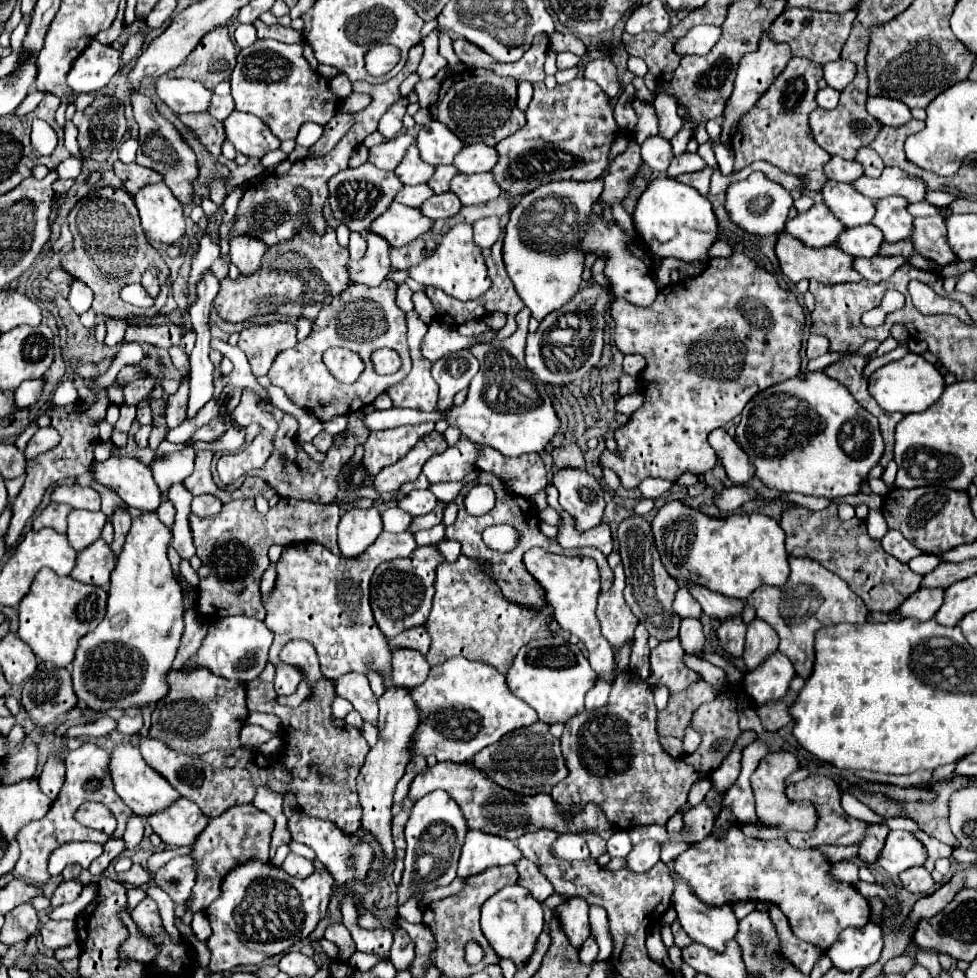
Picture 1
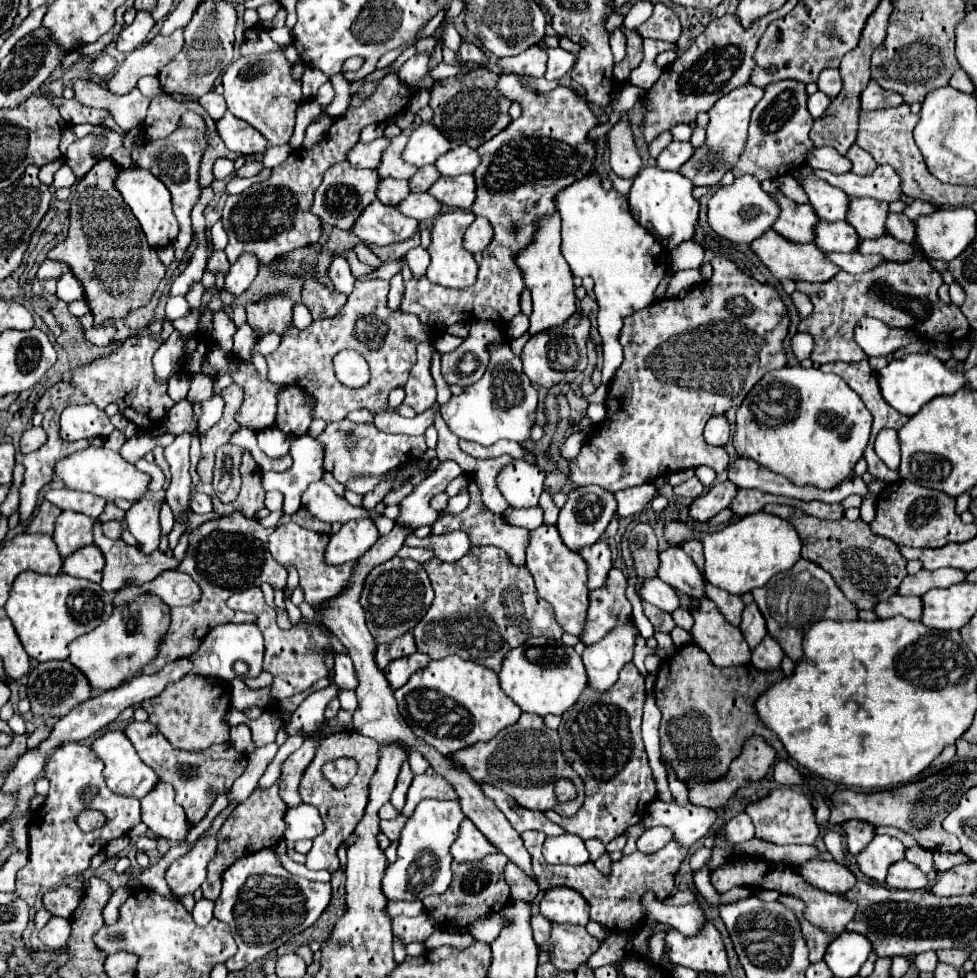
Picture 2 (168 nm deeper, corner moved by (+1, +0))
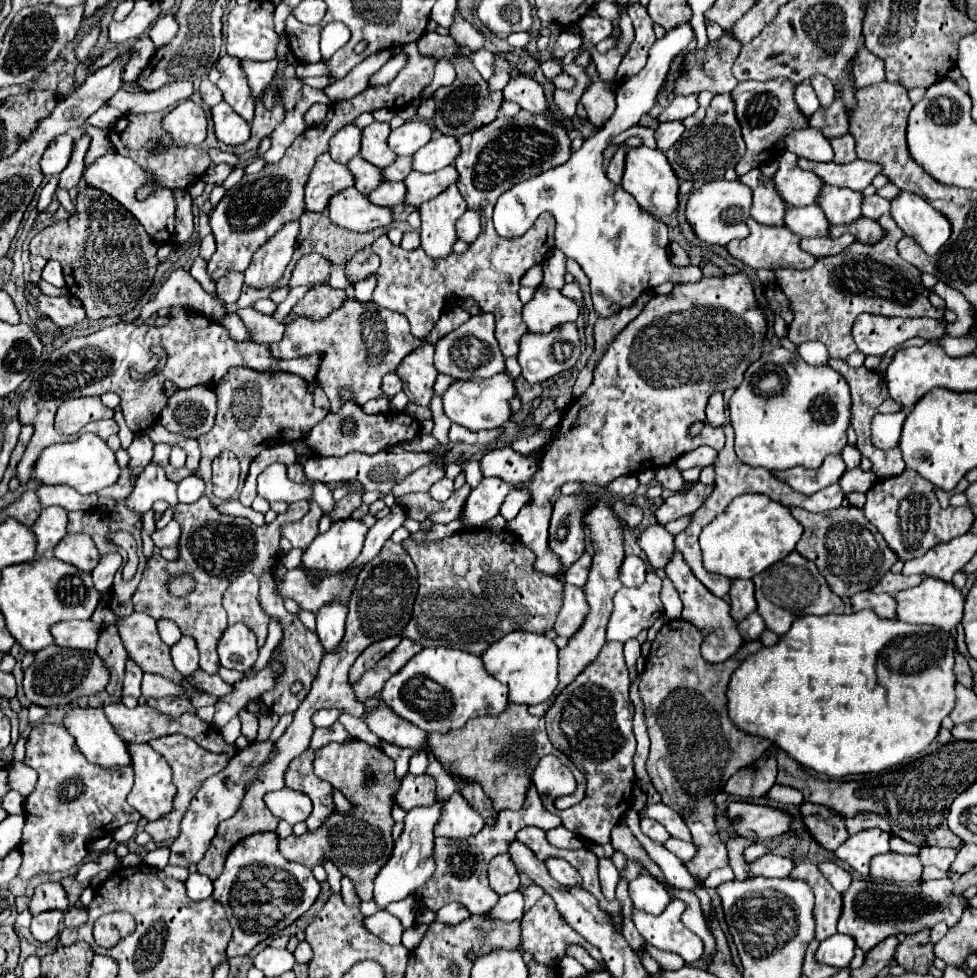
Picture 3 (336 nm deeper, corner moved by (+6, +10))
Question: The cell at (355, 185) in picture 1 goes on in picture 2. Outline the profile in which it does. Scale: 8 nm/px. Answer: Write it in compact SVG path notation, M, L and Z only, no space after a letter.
M345 160L337 162L335 166L327 170L321 186L317 188L311 212L323 224L337 226L341 230L349 230L355 224L355 220L359 218L359 214L363 212L363 208L375 200L377 184L379 184L379 176L375 170L357 170L357 168L351 168L349 162Z

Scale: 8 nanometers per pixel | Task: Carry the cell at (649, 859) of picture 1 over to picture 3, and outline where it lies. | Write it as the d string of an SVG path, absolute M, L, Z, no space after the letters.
M642 818L642 820L640 820L640 828L642 828L642 832L644 832L650 840L654 840L654 842L658 842L658 844L664 844L664 842L670 838L670 834L666 832L666 828L662 828L662 824L658 824L656 820Z

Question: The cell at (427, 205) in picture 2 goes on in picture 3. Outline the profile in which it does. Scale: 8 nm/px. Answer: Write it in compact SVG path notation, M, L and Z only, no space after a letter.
M384 182L374 192L370 192L368 198L376 206L392 208L392 206L402 204L402 200L406 198L406 186L404 186L404 182Z

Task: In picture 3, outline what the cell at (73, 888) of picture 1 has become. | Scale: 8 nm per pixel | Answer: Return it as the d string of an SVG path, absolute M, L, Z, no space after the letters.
M42 882L36 886L34 896L30 900L32 914L40 914L46 910L66 910L68 908L68 898L60 882Z

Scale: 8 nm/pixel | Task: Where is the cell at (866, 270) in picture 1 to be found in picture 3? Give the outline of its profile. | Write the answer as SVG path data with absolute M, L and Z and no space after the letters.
M846 234L842 238L804 238L802 248L808 250L810 254L814 254L816 258L824 258L824 256L836 256L836 254L844 252L854 242L856 242L856 238L852 234Z

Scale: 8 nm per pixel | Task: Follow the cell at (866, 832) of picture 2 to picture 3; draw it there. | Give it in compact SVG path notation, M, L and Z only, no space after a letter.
M812 802L802 804L802 816L812 832L812 836L826 848L826 850L838 850L842 842L850 836L846 830L846 818L838 814L836 810L830 810L826 806L818 806Z

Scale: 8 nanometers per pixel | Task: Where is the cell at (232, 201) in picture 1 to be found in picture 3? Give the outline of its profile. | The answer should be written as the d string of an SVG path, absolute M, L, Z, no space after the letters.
M208 234L202 238L202 244L200 244L200 256L210 260L210 256L214 254L216 250L216 240L214 240L214 234Z

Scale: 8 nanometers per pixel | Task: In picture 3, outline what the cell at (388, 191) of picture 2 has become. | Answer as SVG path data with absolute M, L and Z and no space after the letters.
M354 156L354 160L350 160L348 168L354 172L354 178L356 178L356 188L364 194L376 190L382 182L384 182L384 176L382 176L382 170L374 164L368 164L366 160L362 160L360 156Z

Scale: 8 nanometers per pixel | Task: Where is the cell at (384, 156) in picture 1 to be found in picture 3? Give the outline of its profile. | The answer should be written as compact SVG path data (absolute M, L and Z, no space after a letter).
M354 124L342 128L332 140L330 140L330 156L342 164L348 164L354 156L360 154L362 146L362 130Z

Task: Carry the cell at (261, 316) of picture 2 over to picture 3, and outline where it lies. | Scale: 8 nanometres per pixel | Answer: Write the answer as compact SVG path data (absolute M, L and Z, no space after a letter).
M298 222L286 224L276 236L272 236L250 262L250 268L246 268L246 286L250 288L276 288L282 280L296 246L298 236Z

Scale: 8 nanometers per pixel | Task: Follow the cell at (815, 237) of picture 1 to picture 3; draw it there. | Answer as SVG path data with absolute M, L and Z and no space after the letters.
M758 168L740 176L740 180L752 188L754 204L752 218L766 226L784 226L784 214L788 210L786 202L774 188L774 180L764 176Z

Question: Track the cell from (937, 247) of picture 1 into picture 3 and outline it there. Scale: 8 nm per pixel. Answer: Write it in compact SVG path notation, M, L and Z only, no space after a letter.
M878 194L864 198L864 202L862 202L862 216L870 218L870 220L878 220L884 214L890 214L890 200L880 198Z

